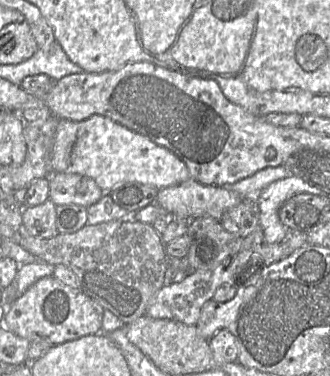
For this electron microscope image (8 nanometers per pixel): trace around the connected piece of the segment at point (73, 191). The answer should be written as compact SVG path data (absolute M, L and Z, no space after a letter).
M53 172L47 178L49 199L55 205L77 204L88 207L108 194L93 179L80 174Z

